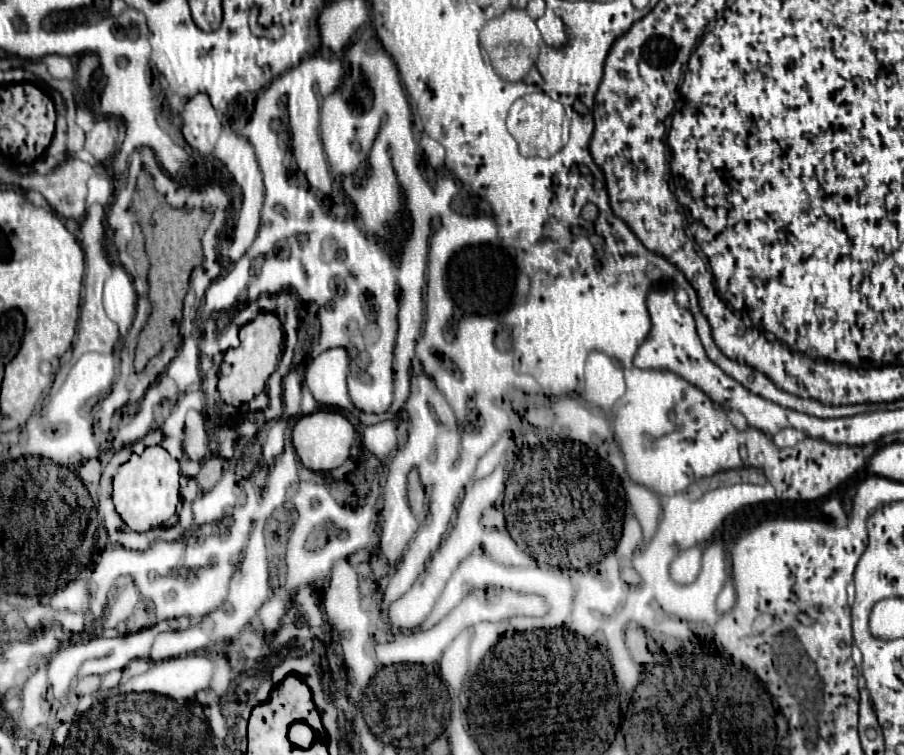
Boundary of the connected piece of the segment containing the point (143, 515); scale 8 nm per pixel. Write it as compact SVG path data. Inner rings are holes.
M161 445L145 447L141 455L131 455L113 479L113 503L117 513L133 531L147 531L171 519L179 505L179 461Z

